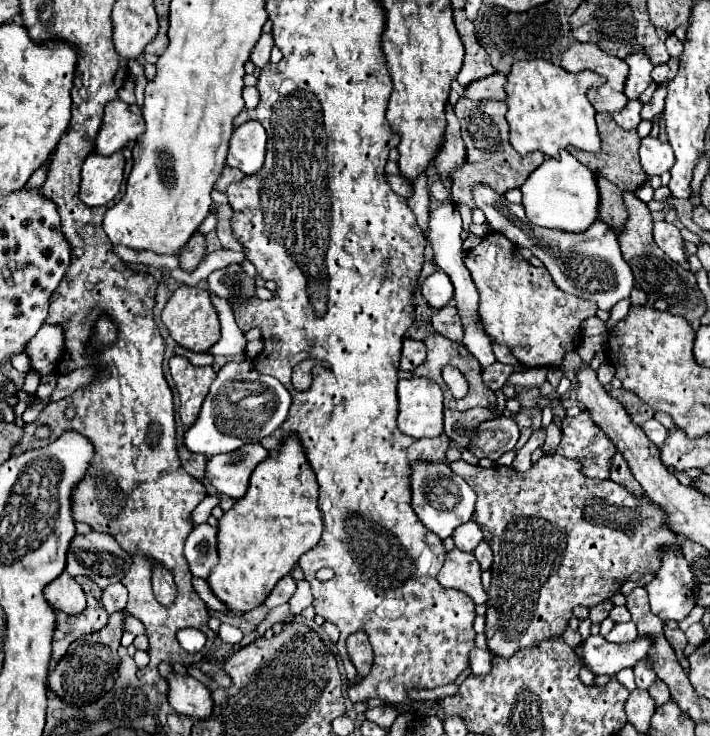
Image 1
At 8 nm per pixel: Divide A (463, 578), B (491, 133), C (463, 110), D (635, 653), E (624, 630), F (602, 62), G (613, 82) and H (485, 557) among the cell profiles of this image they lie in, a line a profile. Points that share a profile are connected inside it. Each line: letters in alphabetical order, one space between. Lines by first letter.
A
B C
D
E
F G
H

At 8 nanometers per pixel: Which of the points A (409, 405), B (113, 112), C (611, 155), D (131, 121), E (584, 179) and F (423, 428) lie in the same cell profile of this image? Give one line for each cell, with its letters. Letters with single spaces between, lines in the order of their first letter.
A F
B D
C
E

